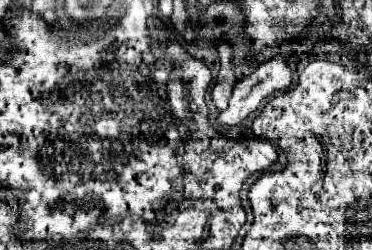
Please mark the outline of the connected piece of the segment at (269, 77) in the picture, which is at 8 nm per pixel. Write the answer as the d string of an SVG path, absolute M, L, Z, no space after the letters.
M275 56L273 60L261 64L251 76L235 84L229 98L229 108L225 112L219 112L217 122L227 128L237 126L257 110L263 98L267 98L275 90L287 90L289 86L291 70L285 64L283 56Z

